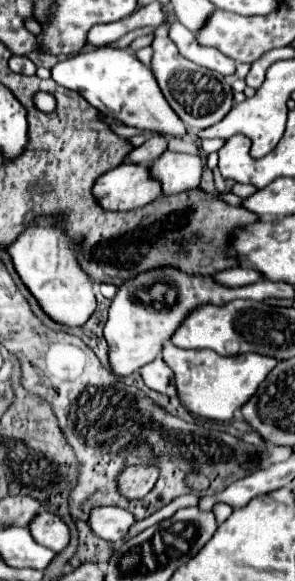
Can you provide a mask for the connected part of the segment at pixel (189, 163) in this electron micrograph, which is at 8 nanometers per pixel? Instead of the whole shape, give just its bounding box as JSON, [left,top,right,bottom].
[150,149,202,195]

